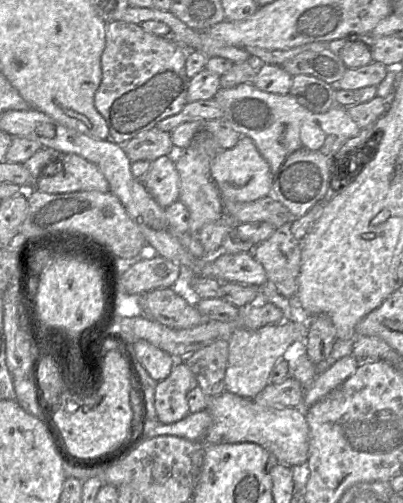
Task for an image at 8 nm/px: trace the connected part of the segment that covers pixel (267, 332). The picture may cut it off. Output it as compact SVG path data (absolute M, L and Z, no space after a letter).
M284 320L281 324L266 325L256 330L239 328L228 341L228 359L224 389L243 398L253 399L268 384L270 372L285 350L295 341L306 339L306 321Z

